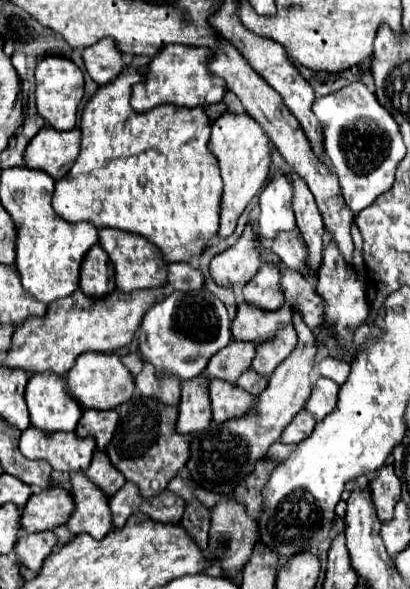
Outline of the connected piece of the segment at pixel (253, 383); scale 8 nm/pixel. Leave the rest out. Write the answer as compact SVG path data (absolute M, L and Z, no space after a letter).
M248 369L248 371L236 381L236 387L248 391L252 397L258 397L258 395L266 389L266 383L268 383L268 379L260 377L260 375L256 375L252 369Z

